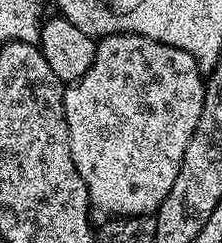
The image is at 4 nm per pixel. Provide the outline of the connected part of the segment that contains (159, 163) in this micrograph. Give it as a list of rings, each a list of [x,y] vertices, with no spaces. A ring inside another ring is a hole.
[[[116,32],[114,36],[103,36],[97,40],[95,62],[78,80],[72,81],[65,89],[65,117],[71,142],[71,158],[75,162],[75,170],[79,170],[79,178],[87,186],[89,203],[109,218],[126,216],[148,216],[156,213],[157,208],[167,198],[171,186],[175,186],[175,178],[179,174],[179,166],[183,166],[183,154],[187,154],[187,142],[191,142],[191,134],[195,134],[195,126],[199,126],[199,114],[203,114],[205,101],[205,81],[201,68],[187,54],[187,50],[179,50],[175,46],[167,46],[163,42],[155,42],[151,38],[136,36],[133,32]]]

